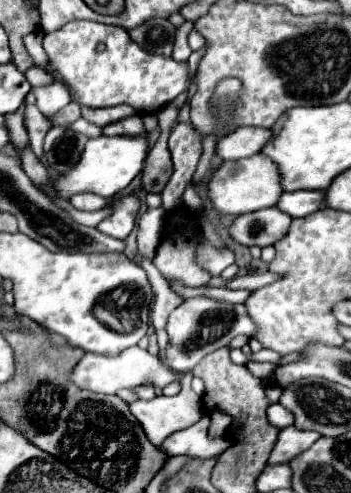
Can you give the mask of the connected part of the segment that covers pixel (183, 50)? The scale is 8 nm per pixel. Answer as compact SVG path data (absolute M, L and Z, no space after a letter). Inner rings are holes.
M185 22L175 30L175 46L173 46L173 60L177 62L187 62L187 58L191 56L191 48L187 44L187 36L193 30L193 22Z

